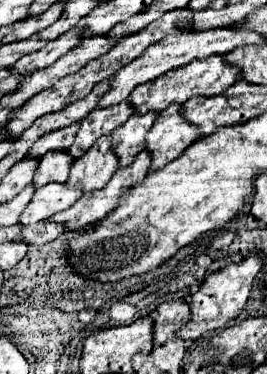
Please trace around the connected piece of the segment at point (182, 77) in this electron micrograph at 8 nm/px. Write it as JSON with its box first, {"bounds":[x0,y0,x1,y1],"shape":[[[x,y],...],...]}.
{"bounds":[130,55,240,113],"shape":[[[212,55],[206,59],[190,61],[188,65],[180,69],[172,69],[170,73],[164,73],[162,77],[156,77],[154,81],[146,81],[138,85],[138,89],[130,93],[130,103],[134,105],[138,113],[164,111],[170,103],[186,103],[194,95],[206,95],[206,97],[220,95],[238,79],[240,79],[238,69],[234,69],[234,65],[226,65],[226,61],[222,61],[222,55]]]}

